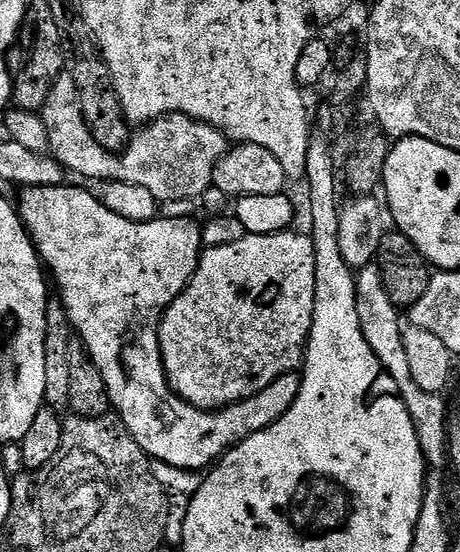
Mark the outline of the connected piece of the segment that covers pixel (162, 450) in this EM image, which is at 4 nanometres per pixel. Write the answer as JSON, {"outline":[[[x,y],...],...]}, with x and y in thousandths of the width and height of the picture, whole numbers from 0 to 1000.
{"outline":[[[146,337],[57,341],[43,351],[50,355],[37,361],[37,380],[48,395],[52,411],[59,413],[61,426],[67,429],[67,438],[76,442],[76,453],[85,457],[91,482],[109,496],[111,491],[120,496],[120,513],[128,518],[130,527],[126,527],[126,533],[141,553],[150,582],[163,591],[165,609],[178,614],[180,625],[198,641],[198,652],[211,661],[211,668],[220,668],[220,683],[228,683],[228,705],[237,705],[237,719],[241,721],[248,750],[257,752],[259,761],[280,777],[280,784],[293,793],[298,806],[307,806],[313,821],[341,839],[376,842],[385,850],[402,850],[404,853],[439,855],[443,850],[457,848],[470,835],[483,832],[504,810],[511,810],[541,792],[550,792],[550,784],[567,784],[567,777],[585,777],[611,755],[620,755],[620,748],[628,748],[637,726],[646,726],[652,681],[641,676],[615,679],[607,687],[598,687],[593,697],[567,705],[567,712],[559,712],[522,730],[511,730],[502,737],[483,737],[476,745],[439,745],[420,734],[411,734],[389,716],[380,714],[363,694],[363,679],[354,672],[354,649],[346,638],[346,585],[354,578],[354,571],[361,567],[370,549],[404,524],[407,511],[420,502],[420,495],[433,478],[433,466],[443,453],[446,438],[441,440],[439,415],[424,406],[426,399],[422,395],[357,397],[339,393],[326,397],[320,404],[272,400],[272,393],[254,393],[254,386],[237,386],[237,379],[228,379],[224,362],[213,351],[196,353],[193,348],[178,346],[172,339]]]}

